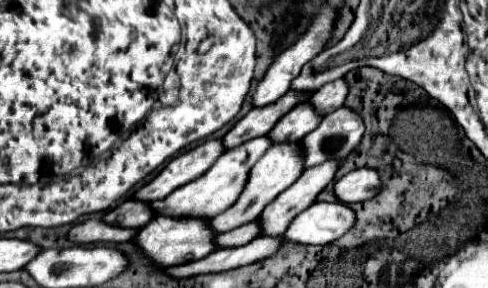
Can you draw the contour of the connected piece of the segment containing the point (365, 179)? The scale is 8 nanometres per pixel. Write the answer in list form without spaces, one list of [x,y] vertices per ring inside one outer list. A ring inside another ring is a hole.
[[[355,169],[341,177],[335,183],[335,195],[343,203],[357,203],[357,201],[367,201],[373,199],[381,191],[381,175],[377,169]]]

